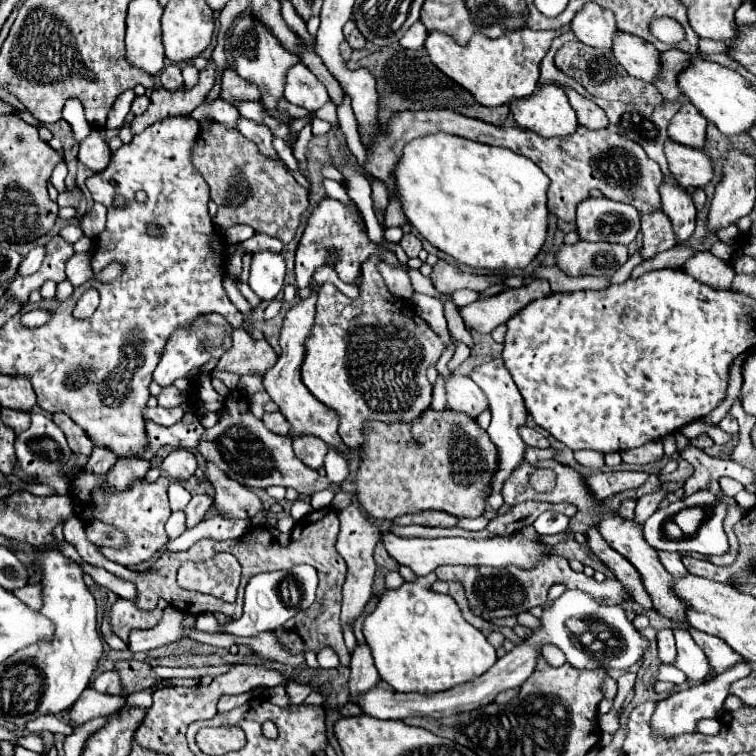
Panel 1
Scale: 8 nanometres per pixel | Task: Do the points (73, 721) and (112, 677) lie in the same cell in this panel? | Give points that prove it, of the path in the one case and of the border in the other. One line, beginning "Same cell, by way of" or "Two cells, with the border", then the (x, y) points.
Two cells, with the border (89, 686), (92, 689), (98, 691), (98, 693), (102, 693), (104, 695), (121, 696), (123, 694)

